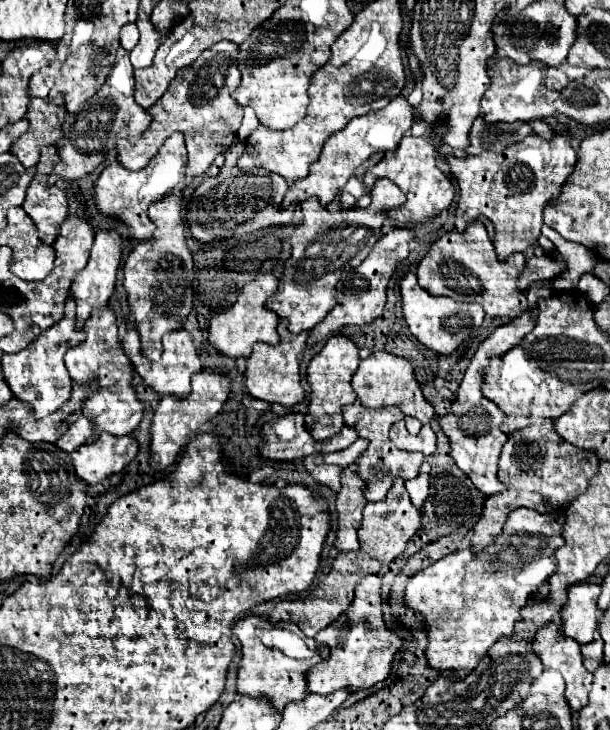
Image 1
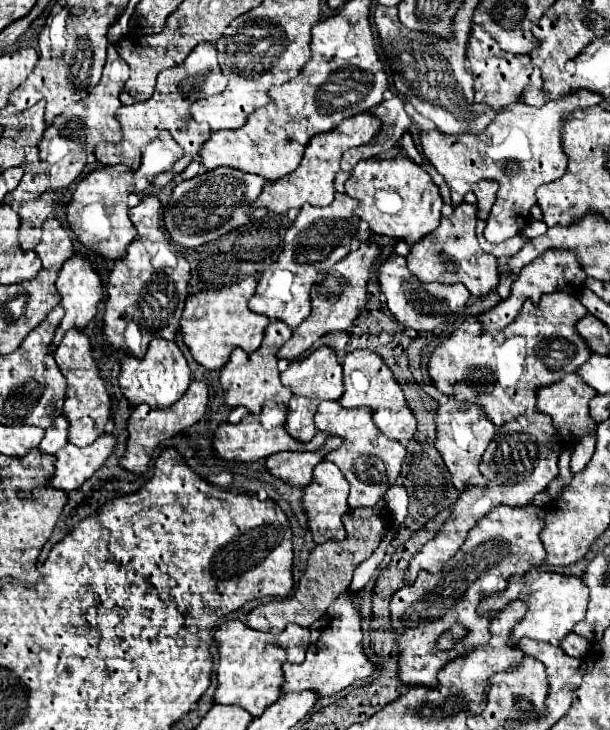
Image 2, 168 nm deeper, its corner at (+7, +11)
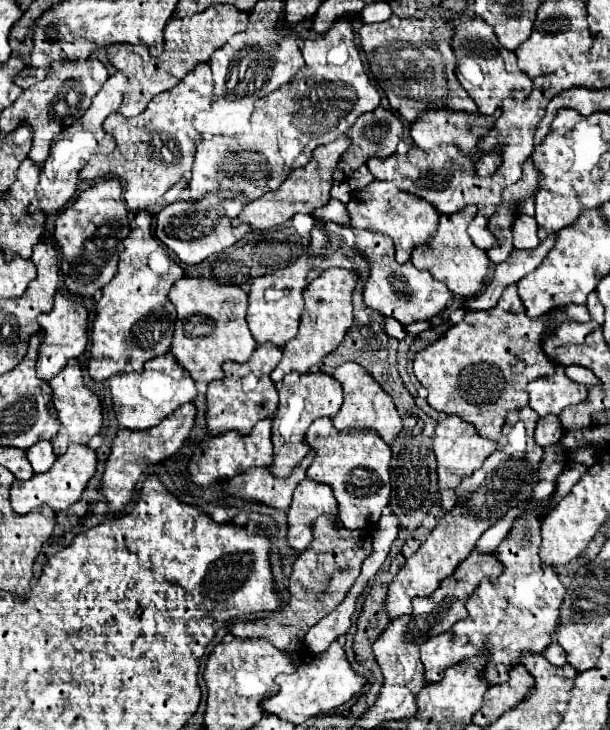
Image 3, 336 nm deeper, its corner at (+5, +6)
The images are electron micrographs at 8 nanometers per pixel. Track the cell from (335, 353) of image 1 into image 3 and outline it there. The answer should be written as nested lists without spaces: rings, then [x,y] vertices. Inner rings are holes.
[[[290,372],[284,376],[278,394],[280,394],[280,404],[272,416],[274,418],[272,420],[274,422],[272,424],[274,460],[270,464],[270,472],[276,478],[286,478],[292,472],[292,468],[308,454],[306,444],[304,444],[304,434],[310,428],[310,424],[322,416],[332,418],[340,410],[342,386],[338,386],[338,382],[334,382],[332,376],[322,374],[322,372],[318,372],[318,374],[310,372],[310,374],[302,374],[302,376],[296,372]]]

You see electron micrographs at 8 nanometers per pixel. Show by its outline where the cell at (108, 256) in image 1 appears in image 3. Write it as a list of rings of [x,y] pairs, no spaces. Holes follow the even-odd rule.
[[[56,294],[54,298],[54,306],[48,314],[40,314],[38,316],[38,324],[40,324],[40,332],[44,334],[44,340],[38,348],[38,362],[36,362],[36,372],[40,380],[50,382],[54,378],[54,374],[58,374],[58,370],[62,370],[62,366],[68,364],[68,360],[78,358],[84,350],[86,350],[86,326],[88,326],[88,312],[82,306],[82,302],[74,302],[68,296]]]

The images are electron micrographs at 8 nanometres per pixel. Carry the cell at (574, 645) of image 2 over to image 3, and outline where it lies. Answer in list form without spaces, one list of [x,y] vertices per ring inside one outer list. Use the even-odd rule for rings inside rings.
[[[552,642],[550,646],[546,646],[544,658],[548,658],[550,664],[554,664],[554,666],[564,666],[564,664],[566,664],[566,660],[564,660],[566,656],[562,654],[562,648],[560,648],[556,642]]]

